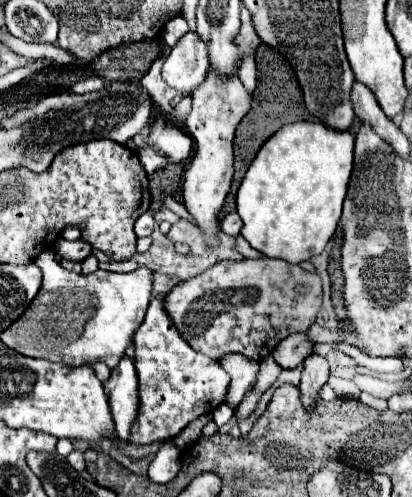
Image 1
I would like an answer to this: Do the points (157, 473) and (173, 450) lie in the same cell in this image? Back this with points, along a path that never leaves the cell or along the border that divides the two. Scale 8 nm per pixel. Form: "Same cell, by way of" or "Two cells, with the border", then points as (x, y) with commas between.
Same cell, by way of (165, 460)

